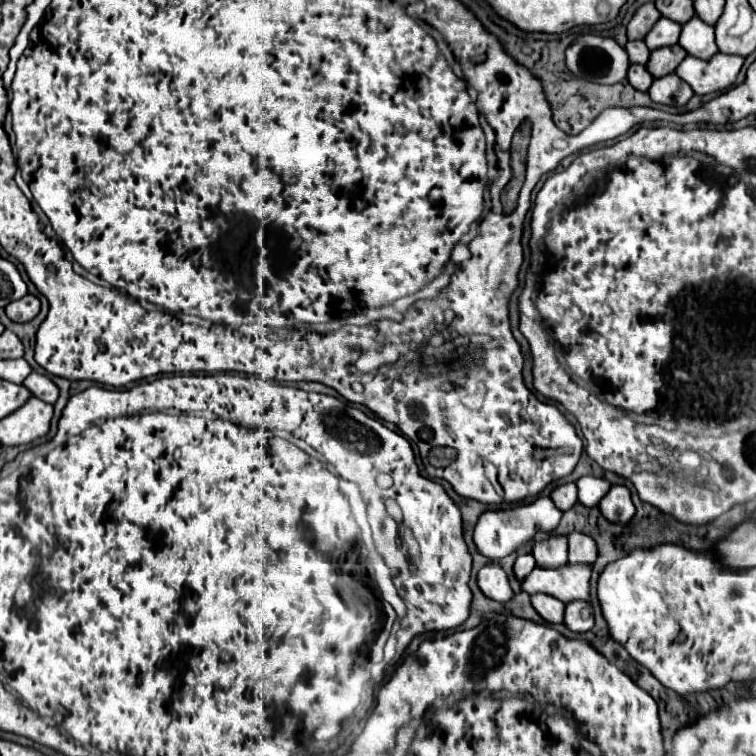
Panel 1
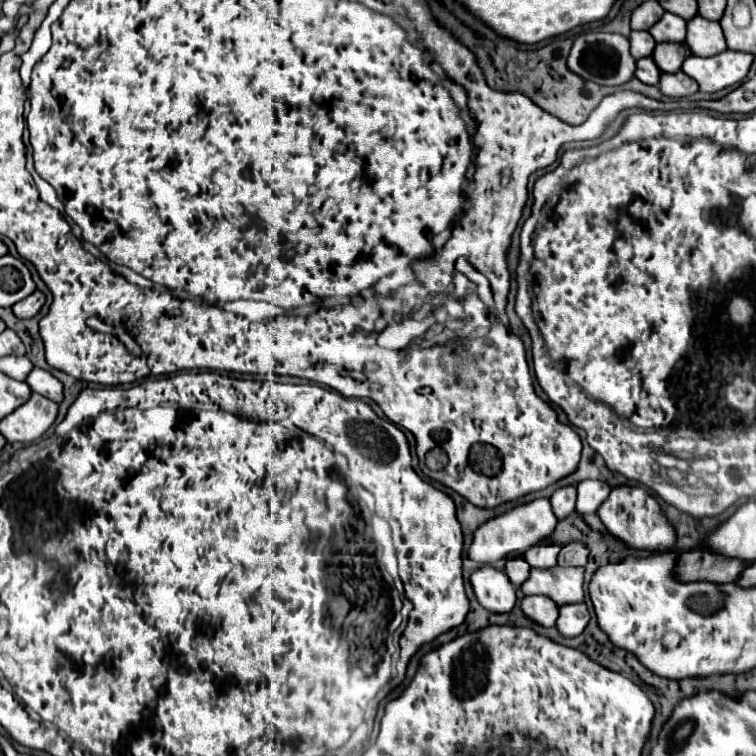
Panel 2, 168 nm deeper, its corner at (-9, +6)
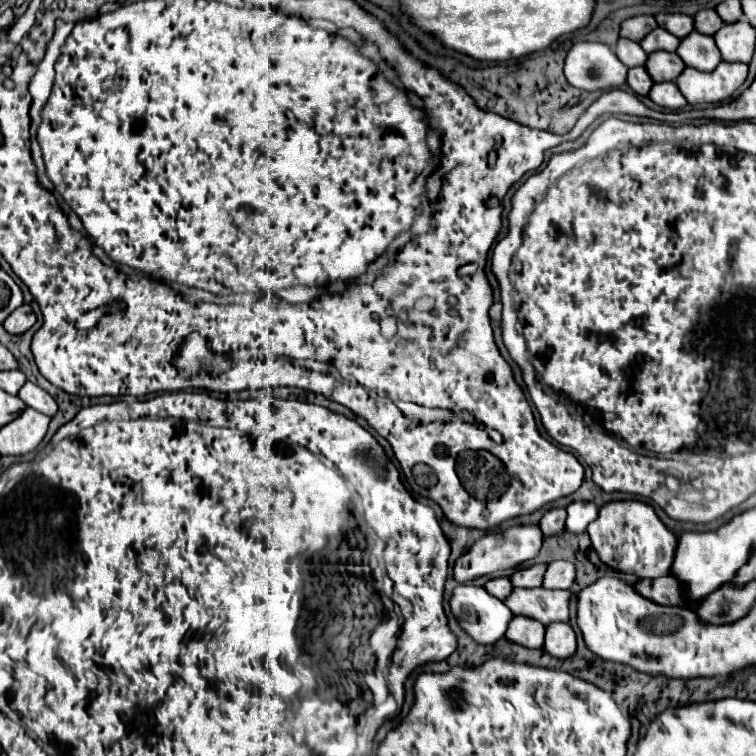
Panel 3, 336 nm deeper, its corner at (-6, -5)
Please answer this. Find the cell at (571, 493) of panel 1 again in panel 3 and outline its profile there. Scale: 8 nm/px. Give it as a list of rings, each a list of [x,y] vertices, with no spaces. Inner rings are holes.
[[[551,508],[551,510],[547,510],[545,516],[539,522],[543,536],[553,536],[553,534],[563,532],[565,530],[565,518],[567,518],[565,508]]]

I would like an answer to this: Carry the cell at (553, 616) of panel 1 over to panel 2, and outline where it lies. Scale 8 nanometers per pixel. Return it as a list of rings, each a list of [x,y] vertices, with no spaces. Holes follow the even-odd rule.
[[[538,595],[524,597],[520,601],[520,609],[530,621],[534,621],[542,627],[554,627],[556,619],[558,619],[558,607],[554,603],[550,603],[550,597],[538,597]]]

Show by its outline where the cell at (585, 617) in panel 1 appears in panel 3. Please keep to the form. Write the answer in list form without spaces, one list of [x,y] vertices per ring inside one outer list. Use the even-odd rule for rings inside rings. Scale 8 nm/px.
[[[555,622],[547,626],[543,648],[555,658],[569,658],[577,648],[577,636],[571,624]]]

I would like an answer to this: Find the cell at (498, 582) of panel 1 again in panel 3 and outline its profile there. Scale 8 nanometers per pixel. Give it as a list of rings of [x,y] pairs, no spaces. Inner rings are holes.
[[[459,584],[449,604],[461,628],[479,644],[497,642],[513,618],[503,600],[489,596],[483,586],[475,584]]]

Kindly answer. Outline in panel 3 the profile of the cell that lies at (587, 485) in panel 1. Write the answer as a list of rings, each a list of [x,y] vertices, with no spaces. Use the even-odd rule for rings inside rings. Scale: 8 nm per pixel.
[[[571,502],[567,506],[567,522],[565,528],[573,534],[583,534],[599,514],[599,506],[595,502]]]

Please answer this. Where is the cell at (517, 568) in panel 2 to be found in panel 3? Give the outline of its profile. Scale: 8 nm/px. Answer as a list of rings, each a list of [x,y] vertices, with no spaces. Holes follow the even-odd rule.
[[[501,576],[501,578],[493,578],[493,580],[489,580],[489,582],[485,584],[485,590],[487,590],[489,594],[497,596],[499,600],[505,600],[505,598],[511,594],[513,584],[511,584],[511,580],[509,580],[507,576]]]

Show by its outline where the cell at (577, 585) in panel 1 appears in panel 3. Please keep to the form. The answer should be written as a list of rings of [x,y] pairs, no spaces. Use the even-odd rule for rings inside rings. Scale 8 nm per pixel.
[[[515,588],[505,604],[515,616],[531,616],[545,626],[551,622],[569,622],[569,590],[547,590],[539,588]]]

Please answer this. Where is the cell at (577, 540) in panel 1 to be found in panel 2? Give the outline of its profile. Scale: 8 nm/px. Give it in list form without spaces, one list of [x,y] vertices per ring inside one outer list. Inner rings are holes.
[[[568,543],[558,555],[558,565],[562,567],[584,567],[588,559],[588,549],[582,543]]]

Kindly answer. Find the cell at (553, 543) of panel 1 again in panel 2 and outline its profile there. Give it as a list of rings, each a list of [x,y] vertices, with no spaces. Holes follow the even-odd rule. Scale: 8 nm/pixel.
[[[534,545],[522,557],[530,567],[536,569],[552,569],[556,567],[556,557],[560,553],[560,545]]]

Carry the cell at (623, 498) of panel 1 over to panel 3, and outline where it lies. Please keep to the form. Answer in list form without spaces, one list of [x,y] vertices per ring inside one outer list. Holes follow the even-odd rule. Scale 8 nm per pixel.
[[[619,500],[603,504],[597,520],[589,524],[587,532],[599,558],[619,572],[635,574],[639,578],[659,578],[671,572],[677,550],[677,536],[659,520],[655,510],[645,502]]]

